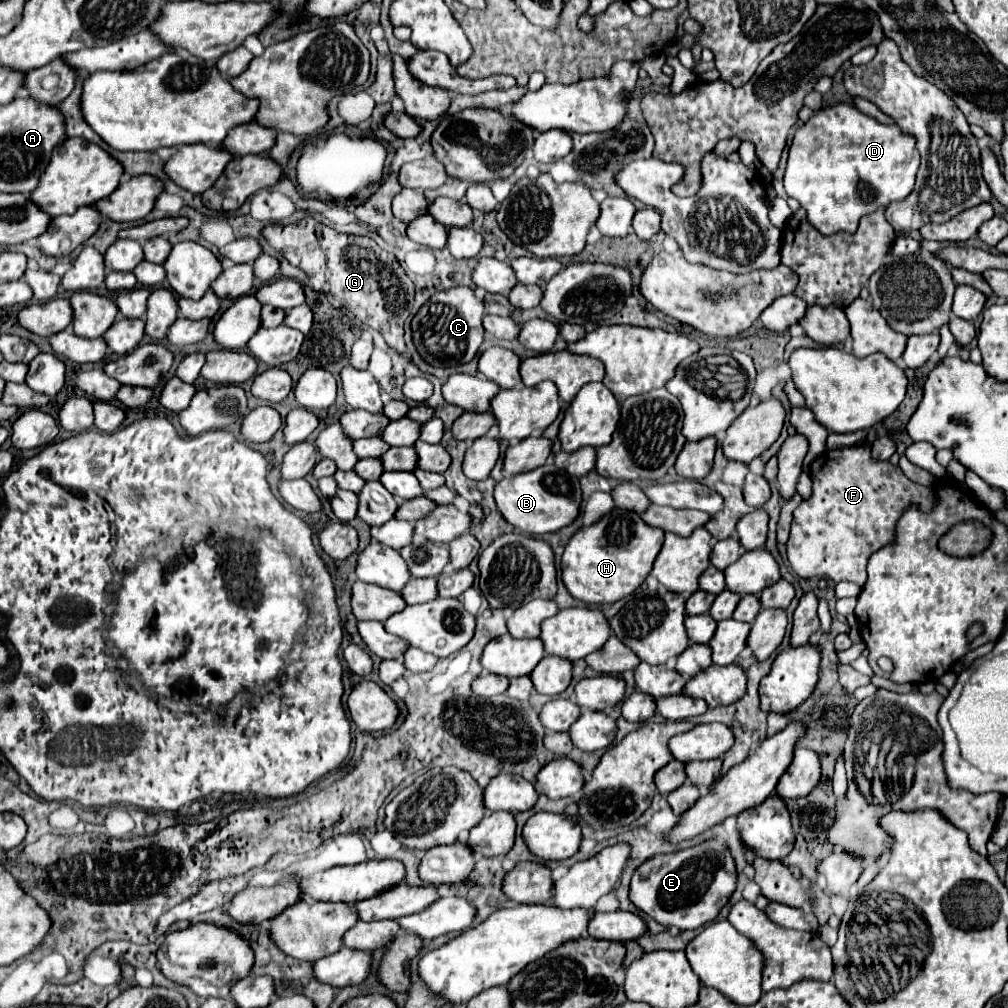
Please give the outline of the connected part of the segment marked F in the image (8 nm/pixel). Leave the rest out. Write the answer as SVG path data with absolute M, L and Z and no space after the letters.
M860 444L852 448L838 448L838 450L826 450L818 460L810 466L810 478L812 478L812 496L808 500L802 500L802 504L794 510L792 520L792 532L788 540L788 560L792 570L800 578L830 578L834 582L856 582L858 586L864 586L866 582L866 562L872 552L878 548L890 544L894 540L894 526L896 520L902 516L902 510L916 502L922 512L928 512L934 504L934 492L932 488L920 486L906 478L898 466L892 466L890 462L874 460L870 454L870 448Z

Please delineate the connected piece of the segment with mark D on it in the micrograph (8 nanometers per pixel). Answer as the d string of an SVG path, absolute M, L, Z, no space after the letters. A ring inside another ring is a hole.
M826 106L794 132L784 188L790 198L802 204L808 220L822 234L838 230L854 232L862 216L888 206L892 200L904 200L912 192L920 164L914 144L916 140L902 134L898 126L884 126L862 114L856 106ZM864 186L872 188L868 202L862 198Z

